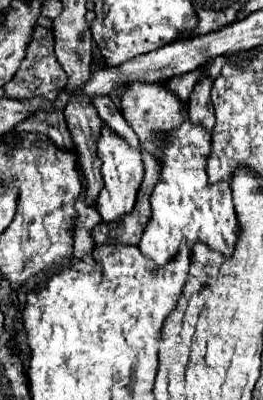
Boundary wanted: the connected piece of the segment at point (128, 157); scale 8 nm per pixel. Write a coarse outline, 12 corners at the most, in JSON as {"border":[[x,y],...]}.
{"border":[[102,125],[104,223],[132,213],[144,179],[138,149]]}

